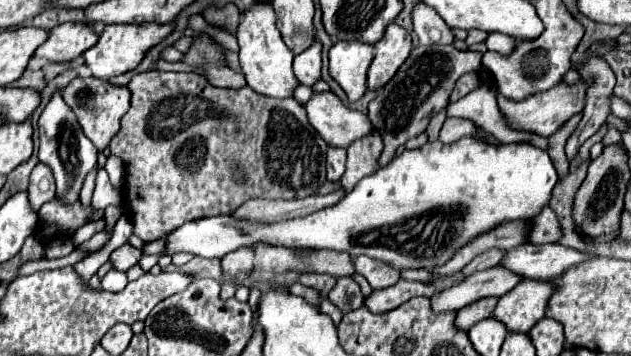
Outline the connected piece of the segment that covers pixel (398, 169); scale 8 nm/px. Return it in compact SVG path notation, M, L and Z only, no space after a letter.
M463 138L455 144L427 142L419 150L405 150L401 156L393 158L385 168L357 182L353 192L349 192L335 206L323 208L305 218L283 220L277 224L257 224L249 220L235 220L231 214L217 214L199 220L191 220L171 232L165 238L163 254L189 252L203 258L223 258L225 254L239 250L243 246L269 244L287 248L327 248L337 252L349 252L353 258L359 254L379 258L395 268L425 268L431 270L445 264L463 244L475 236L511 220L529 220L549 204L553 186L557 184L557 172L549 154L531 144L503 144L491 146L475 138Z

